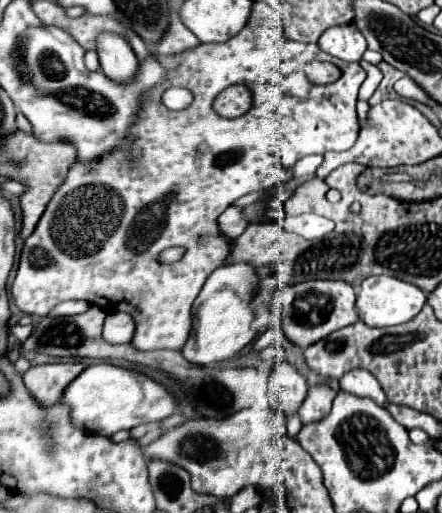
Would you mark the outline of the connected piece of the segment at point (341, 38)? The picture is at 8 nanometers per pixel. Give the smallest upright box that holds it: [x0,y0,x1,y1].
[319,23,367,61]

